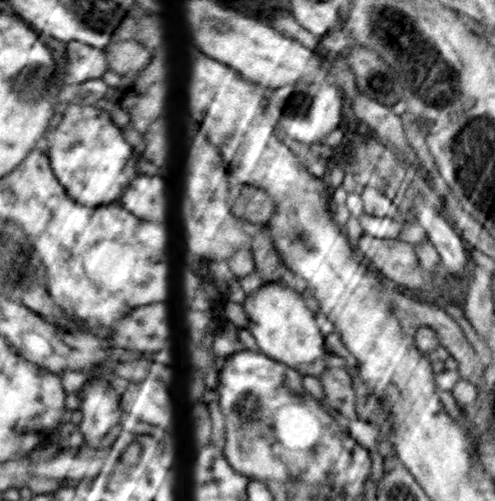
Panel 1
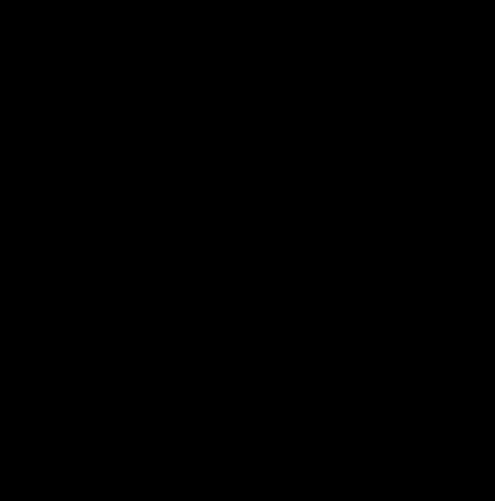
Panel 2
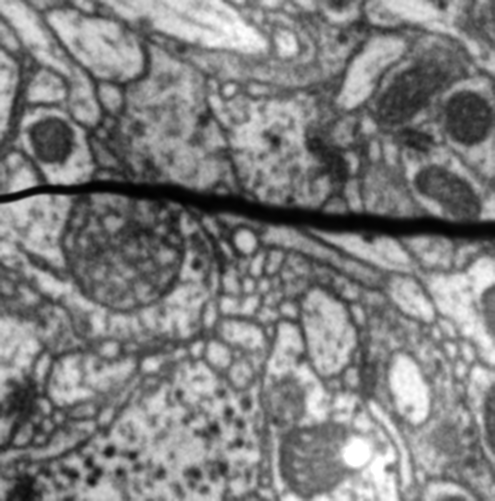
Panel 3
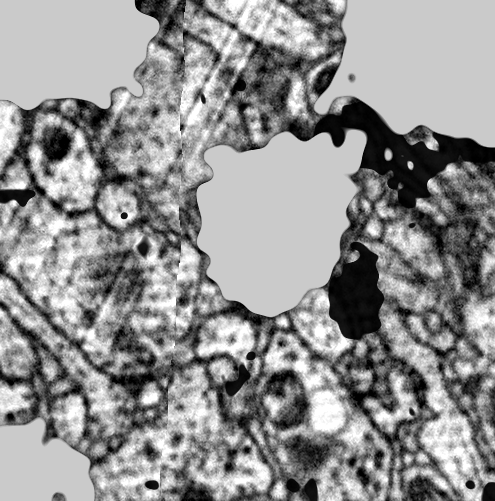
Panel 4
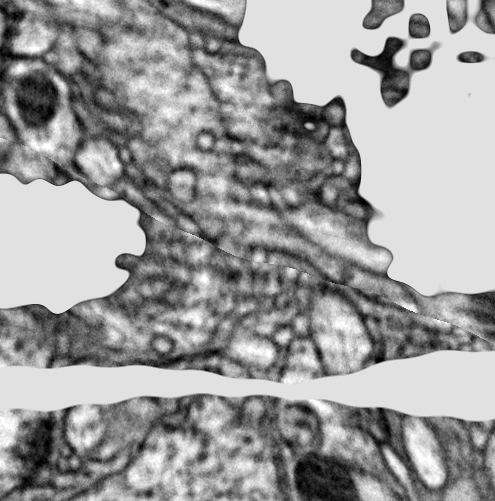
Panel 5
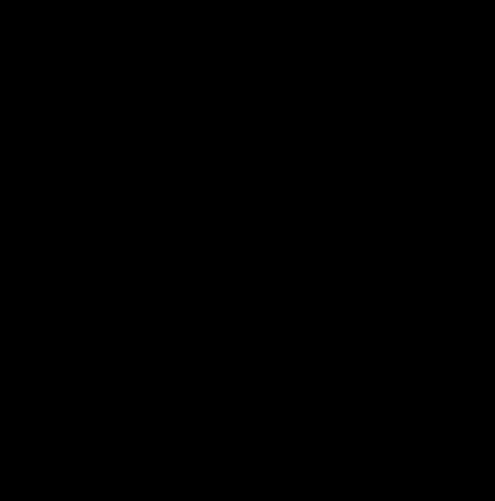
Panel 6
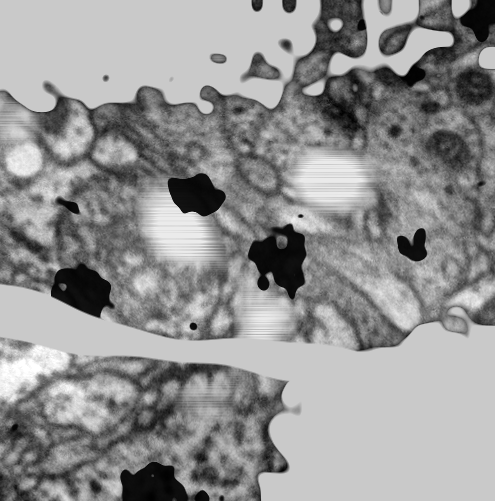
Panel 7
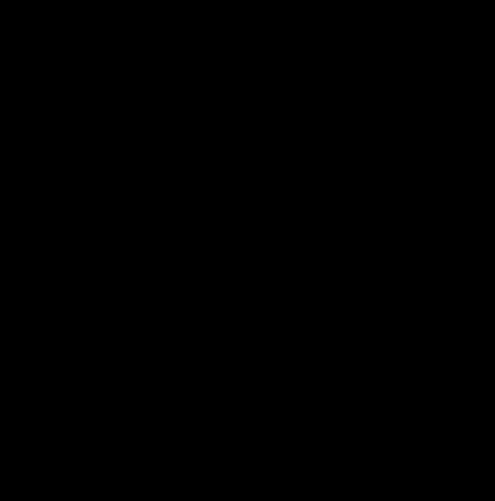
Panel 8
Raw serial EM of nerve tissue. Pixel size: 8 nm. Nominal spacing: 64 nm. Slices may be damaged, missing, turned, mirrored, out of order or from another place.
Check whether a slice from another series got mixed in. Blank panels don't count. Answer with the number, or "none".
none

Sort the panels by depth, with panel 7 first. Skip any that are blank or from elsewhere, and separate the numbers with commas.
7, 3, 5, 4, 1

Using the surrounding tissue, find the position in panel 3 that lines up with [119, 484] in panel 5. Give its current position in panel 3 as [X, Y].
[102, 444]

